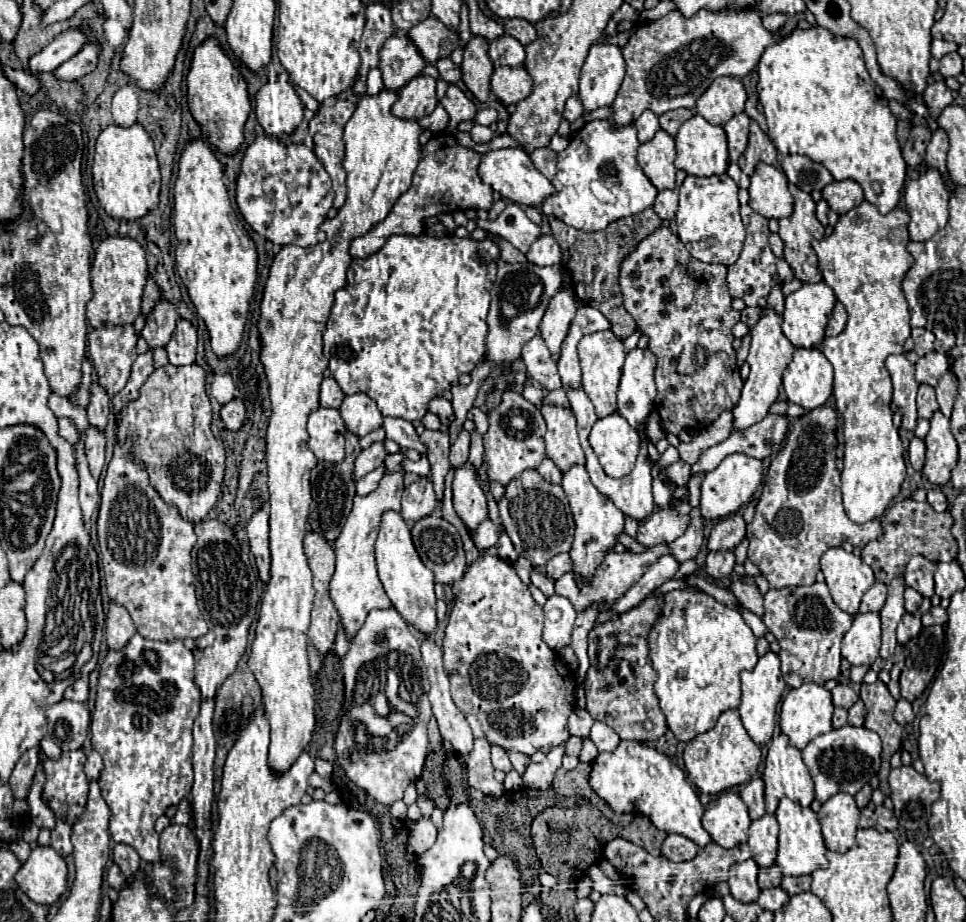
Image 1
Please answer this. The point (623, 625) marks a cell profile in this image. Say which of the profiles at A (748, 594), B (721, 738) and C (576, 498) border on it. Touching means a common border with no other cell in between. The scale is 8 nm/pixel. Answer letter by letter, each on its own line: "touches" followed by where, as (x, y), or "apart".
A: apart
B: apart
C: apart

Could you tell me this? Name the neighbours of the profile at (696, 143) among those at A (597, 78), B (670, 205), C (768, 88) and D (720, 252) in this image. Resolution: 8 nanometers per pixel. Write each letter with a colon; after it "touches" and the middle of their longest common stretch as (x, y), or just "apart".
A: apart
B: apart
C: apart
D: touches (707, 176)

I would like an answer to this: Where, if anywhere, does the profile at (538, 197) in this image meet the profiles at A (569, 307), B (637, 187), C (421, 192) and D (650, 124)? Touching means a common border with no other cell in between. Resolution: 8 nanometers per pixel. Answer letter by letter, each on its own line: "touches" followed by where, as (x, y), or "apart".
A: apart
B: touches (552, 194)
C: touches (481, 177)
D: apart

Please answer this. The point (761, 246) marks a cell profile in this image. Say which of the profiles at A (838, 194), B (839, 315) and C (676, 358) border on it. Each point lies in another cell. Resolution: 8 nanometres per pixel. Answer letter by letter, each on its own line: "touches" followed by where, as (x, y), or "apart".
A: apart
B: apart
C: touches (726, 284)

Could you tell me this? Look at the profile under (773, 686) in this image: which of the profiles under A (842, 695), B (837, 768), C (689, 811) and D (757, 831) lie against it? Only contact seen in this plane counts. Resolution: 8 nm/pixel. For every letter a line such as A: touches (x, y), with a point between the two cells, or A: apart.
A: apart
B: apart
C: apart
D: apart

